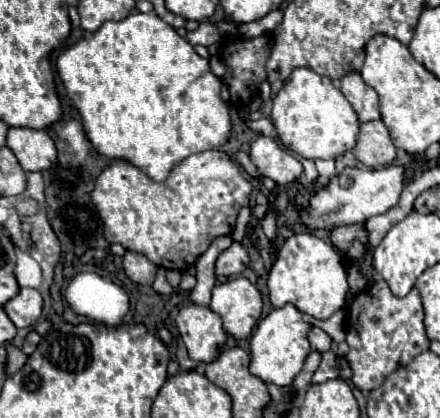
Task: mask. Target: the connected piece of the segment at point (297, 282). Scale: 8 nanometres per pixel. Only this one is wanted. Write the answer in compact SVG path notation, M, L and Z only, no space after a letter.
M294 233L278 251L278 257L268 275L268 289L274 307L294 303L302 313L310 317L328 319L332 313L346 305L348 281L342 255L330 243L318 239L312 233Z

